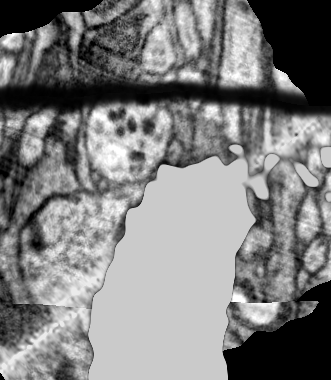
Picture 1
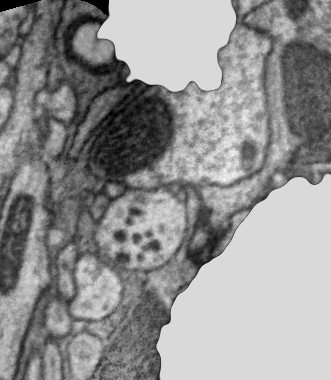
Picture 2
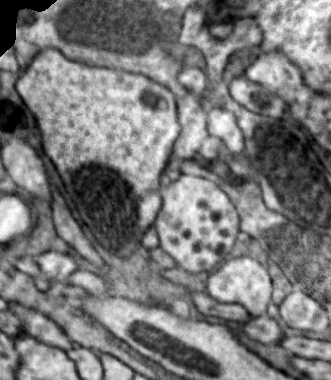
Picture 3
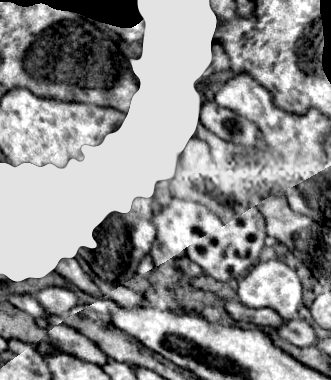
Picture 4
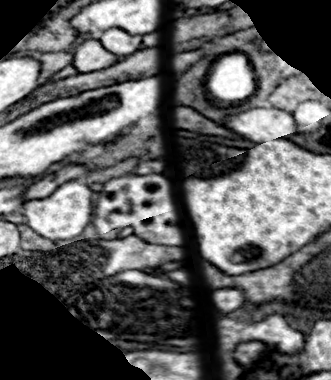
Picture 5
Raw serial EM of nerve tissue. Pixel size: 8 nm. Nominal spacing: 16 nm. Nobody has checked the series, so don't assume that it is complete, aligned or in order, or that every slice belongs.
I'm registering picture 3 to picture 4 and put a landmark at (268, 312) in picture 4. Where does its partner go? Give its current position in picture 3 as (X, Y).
(237, 308)

